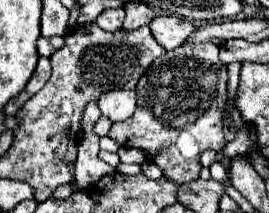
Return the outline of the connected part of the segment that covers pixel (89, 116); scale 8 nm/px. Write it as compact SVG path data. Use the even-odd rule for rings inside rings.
M88 102L84 110L80 140L78 140L78 162L76 162L76 180L78 190L90 190L98 178L114 172L106 162L98 158L98 136L92 132L94 122L100 118L100 110L96 102Z

